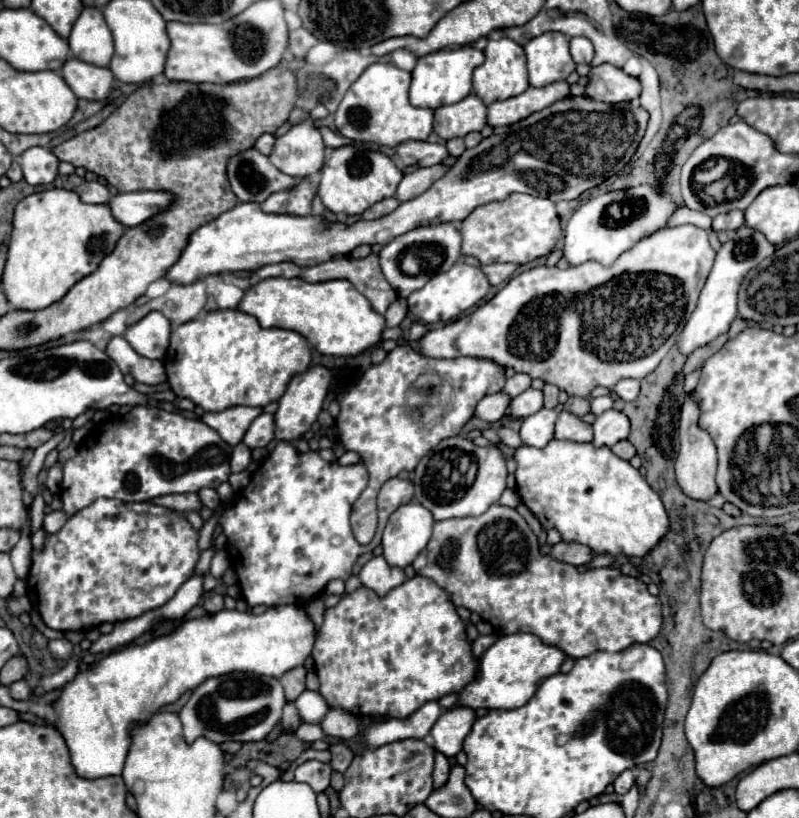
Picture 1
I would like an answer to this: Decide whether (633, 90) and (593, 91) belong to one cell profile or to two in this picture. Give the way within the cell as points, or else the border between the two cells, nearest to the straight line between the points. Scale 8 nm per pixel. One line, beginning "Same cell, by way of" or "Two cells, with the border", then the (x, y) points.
Same cell, by way of (621, 91)

